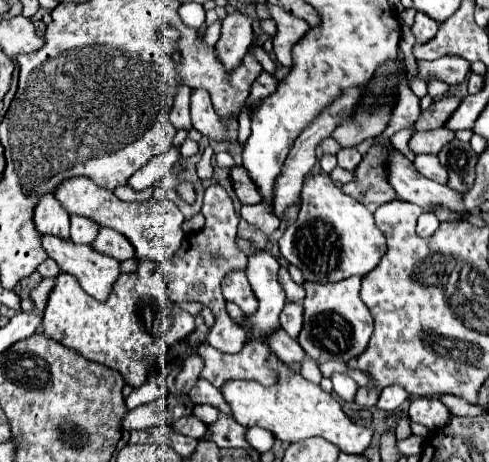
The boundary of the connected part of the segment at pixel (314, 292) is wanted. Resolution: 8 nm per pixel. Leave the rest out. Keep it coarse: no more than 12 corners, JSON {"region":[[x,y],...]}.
{"region":[[360,277],[306,283],[298,343],[326,363],[374,331]]}

